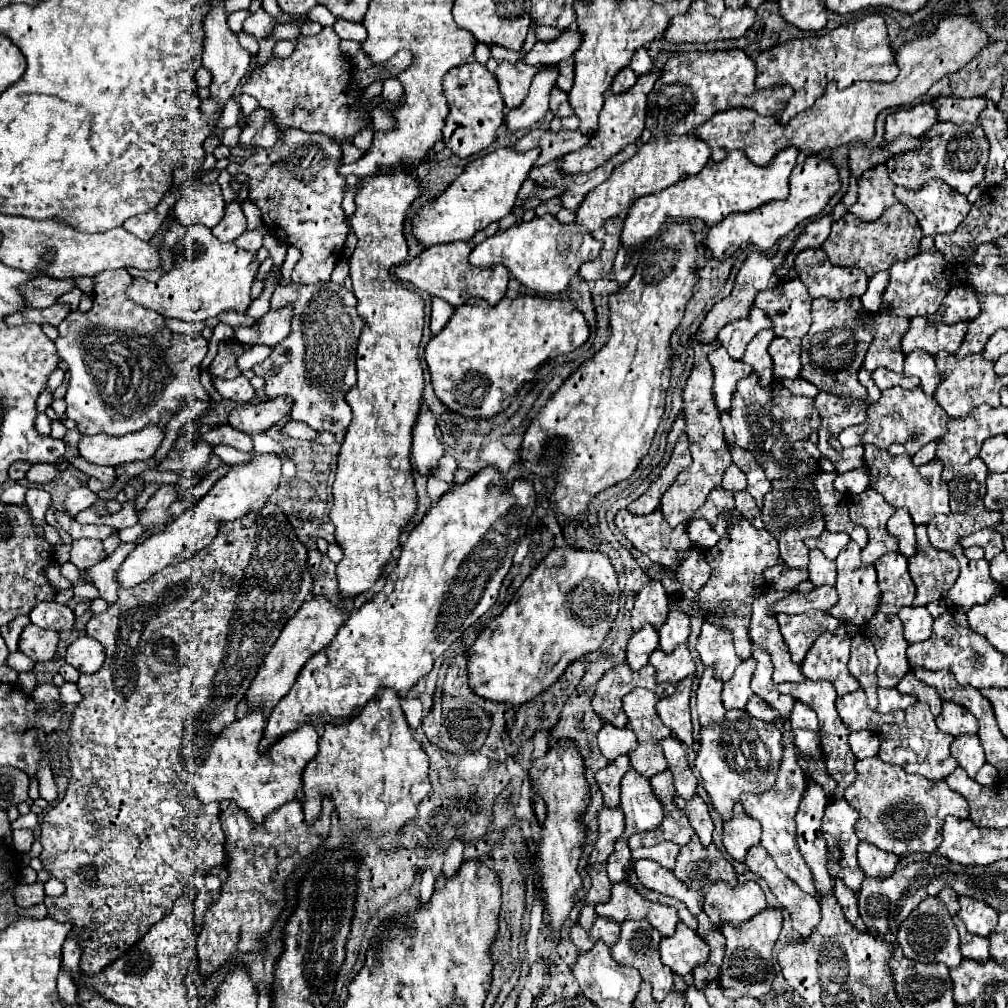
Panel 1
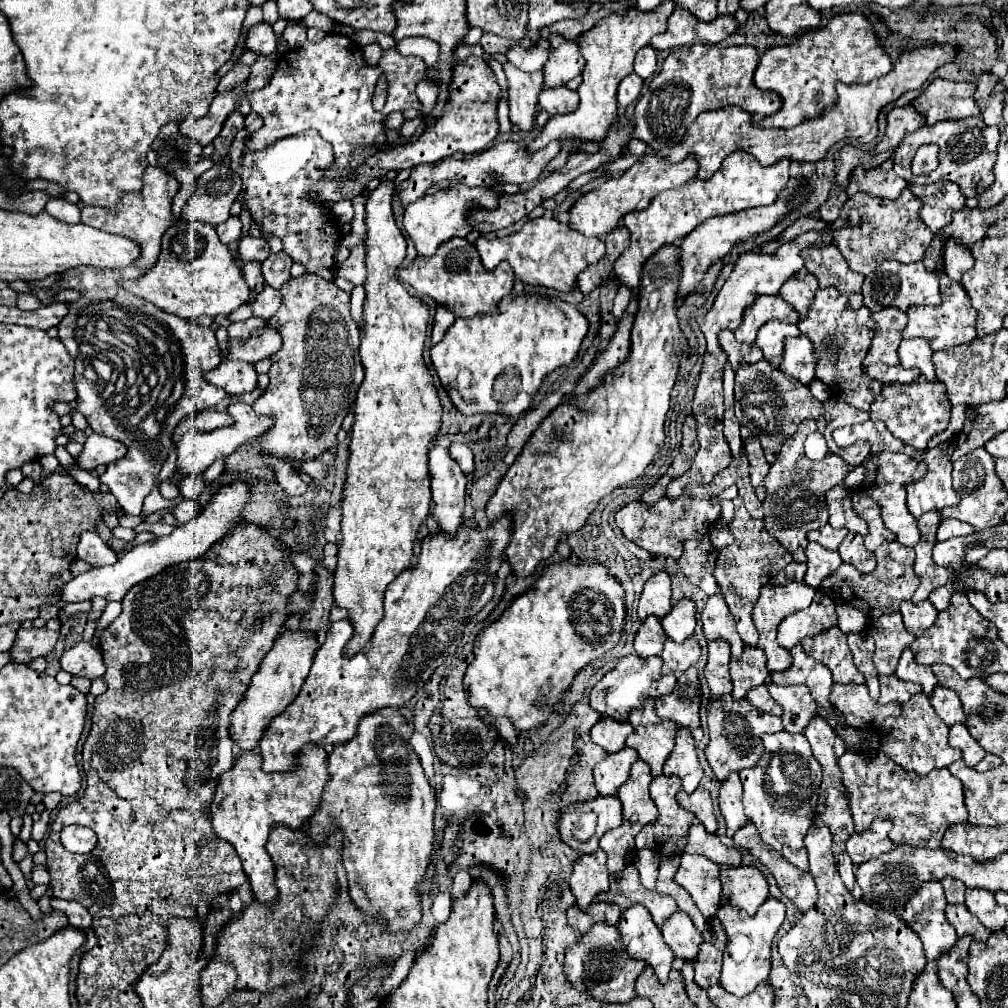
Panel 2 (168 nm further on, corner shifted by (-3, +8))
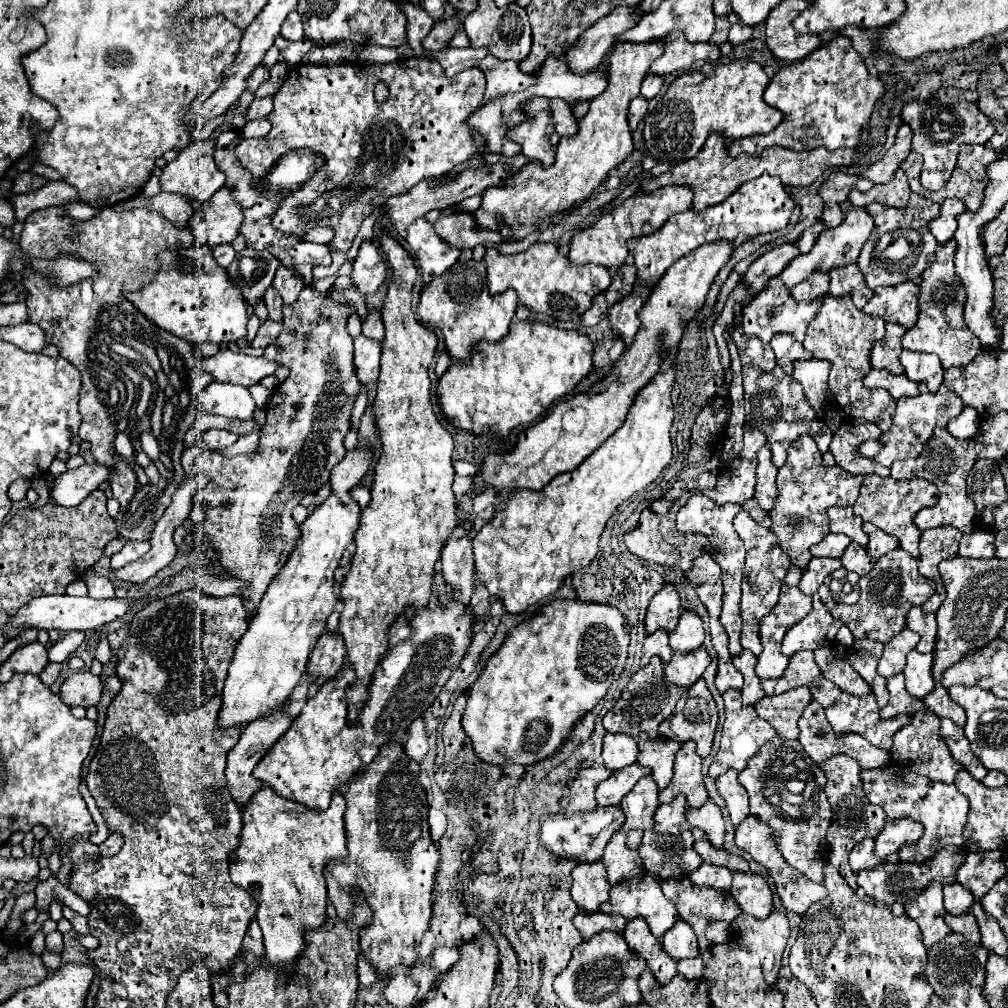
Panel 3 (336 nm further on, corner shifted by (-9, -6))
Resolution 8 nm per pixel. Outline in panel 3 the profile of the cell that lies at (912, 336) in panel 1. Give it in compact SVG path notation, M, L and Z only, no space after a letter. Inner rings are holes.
M954 239L938 245L936 261L924 271L920 277L920 315L918 323L908 329L902 337L902 347L918 353L934 353L940 357L942 367L962 367L970 363L984 347L980 339L968 329L964 323L964 289L960 287L960 279L954 273L954 253L956 243Z

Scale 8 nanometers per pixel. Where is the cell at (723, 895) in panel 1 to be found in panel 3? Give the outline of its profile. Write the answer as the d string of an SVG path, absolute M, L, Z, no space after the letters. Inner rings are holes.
M734 873L730 895L742 913L750 913L756 919L764 919L772 911L772 891L760 875Z

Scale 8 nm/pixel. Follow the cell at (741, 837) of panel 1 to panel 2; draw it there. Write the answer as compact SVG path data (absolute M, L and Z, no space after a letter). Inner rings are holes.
M730 773L730 777L720 783L718 803L720 803L720 813L726 819L726 835L732 837L736 829L748 821L742 807L742 783L738 779L738 773Z

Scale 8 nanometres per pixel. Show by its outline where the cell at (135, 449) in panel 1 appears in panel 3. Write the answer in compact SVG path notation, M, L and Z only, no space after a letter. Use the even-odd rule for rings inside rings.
M92 463L92 465L82 465L76 469L70 469L62 473L50 491L50 497L54 503L60 503L64 507L74 507L78 505L88 493L98 489L100 483L104 483L110 475L108 465L102 463Z

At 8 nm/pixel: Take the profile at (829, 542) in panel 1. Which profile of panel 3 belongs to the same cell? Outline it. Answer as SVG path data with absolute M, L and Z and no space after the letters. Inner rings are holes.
M828 533L824 541L820 541L816 547L812 547L812 557L832 557L840 559L844 549L850 545L850 539L842 533Z

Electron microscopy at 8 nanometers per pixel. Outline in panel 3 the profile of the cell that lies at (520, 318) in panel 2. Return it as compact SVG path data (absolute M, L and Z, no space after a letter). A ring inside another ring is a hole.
M514 321L504 339L496 343L482 341L468 361L452 359L446 373L438 379L438 403L444 415L458 427L474 431L476 435L494 433L506 437L510 429L546 415L552 401L572 391L580 379L592 371L592 351L594 345L588 335L580 335L578 331L566 331L536 321Z

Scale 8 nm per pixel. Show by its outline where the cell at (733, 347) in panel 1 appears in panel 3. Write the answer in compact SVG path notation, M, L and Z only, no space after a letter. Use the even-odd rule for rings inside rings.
M770 279L770 285L760 291L756 295L756 299L752 303L748 303L748 307L742 309L742 333L746 337L758 337L762 343L768 343L772 339L772 335L776 333L790 333L794 335L798 341L804 339L806 335L806 327L808 323L816 317L816 313L820 311L820 299L818 303L796 303L790 295L790 291L780 283L780 279Z

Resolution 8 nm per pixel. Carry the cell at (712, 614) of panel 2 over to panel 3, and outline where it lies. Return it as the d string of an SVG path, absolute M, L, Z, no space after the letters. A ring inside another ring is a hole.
M692 495L688 503L678 511L678 531L680 533L706 533L712 543L712 559L722 567L722 583L724 583L724 605L720 615L720 625L726 629L730 637L730 653L736 657L740 655L740 581L742 581L742 569L744 569L744 543L734 531L734 517L742 511L742 505L738 503L726 503L718 505L706 495Z

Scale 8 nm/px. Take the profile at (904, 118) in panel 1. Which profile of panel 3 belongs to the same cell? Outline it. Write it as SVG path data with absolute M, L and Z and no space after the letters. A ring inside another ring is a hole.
M902 123L892 149L888 149L888 153L880 161L870 165L862 173L862 177L868 177L874 183L888 183L892 179L894 171L900 167L900 163L908 157L910 149L912 149L912 129L906 123Z

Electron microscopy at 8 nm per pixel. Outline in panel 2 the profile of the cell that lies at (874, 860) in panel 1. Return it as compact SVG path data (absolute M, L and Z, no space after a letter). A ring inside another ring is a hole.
M874 821L874 825L868 831L852 833L846 841L846 851L850 859L860 865L868 859L874 859L894 847L892 841L888 841L890 823L888 821Z

